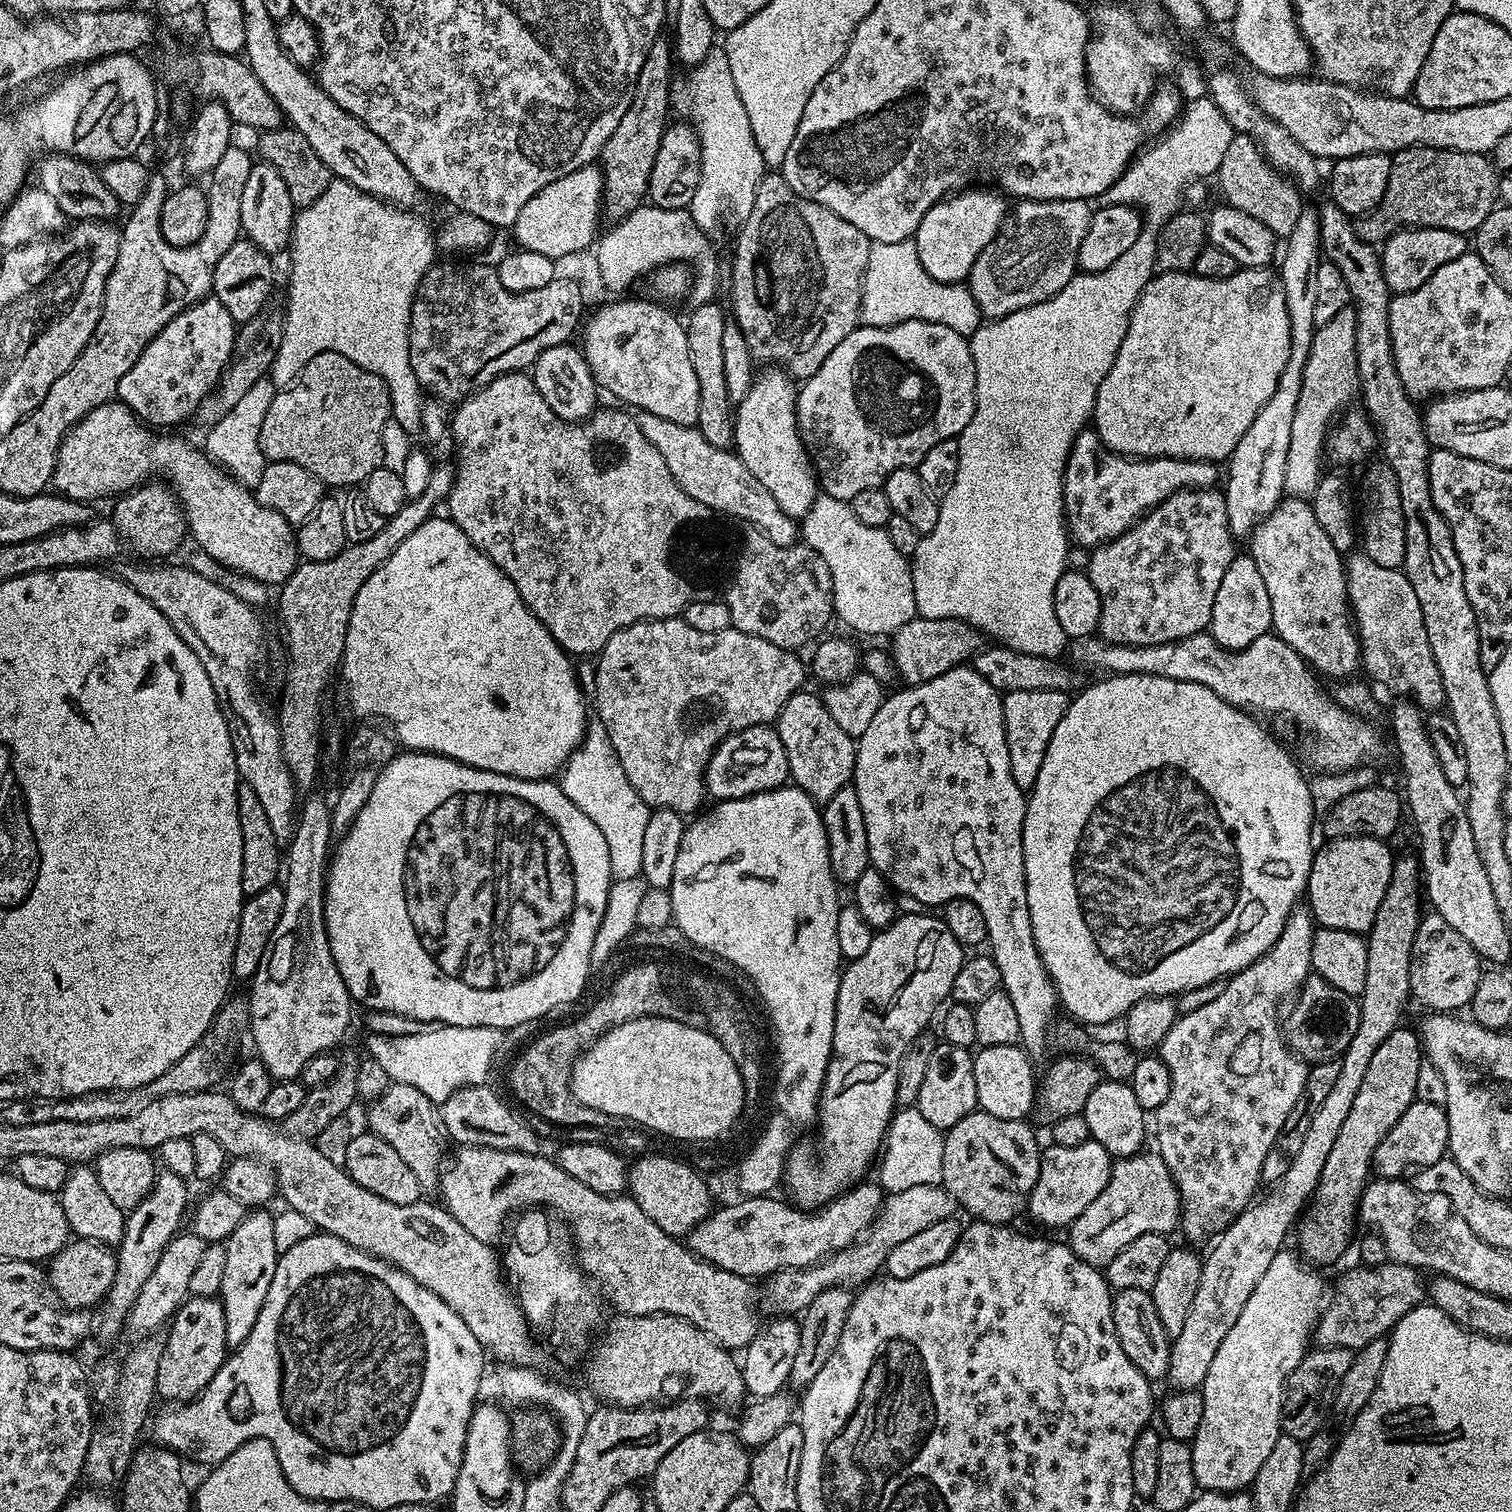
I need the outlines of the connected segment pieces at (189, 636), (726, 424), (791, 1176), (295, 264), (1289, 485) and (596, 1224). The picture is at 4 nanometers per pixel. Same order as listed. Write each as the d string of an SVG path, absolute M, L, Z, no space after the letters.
M119 564L115 565L115 575L150 601L162 618L174 626L178 638L194 650L198 662L202 662L206 678L210 678L210 686L214 686L220 712L228 723L236 772L241 781L258 794L258 802L262 802L274 838L290 841L296 830L298 789L282 754L277 713L268 709L256 685L256 671L268 656L263 622L242 597L192 568L179 568L176 564L168 564L165 568Z
M716 302L698 304L686 316L686 346L690 346L690 362L698 378L698 418L695 427L700 429L702 438L715 448L731 449L736 439L734 408L728 403L726 394L726 373L722 363L722 330L726 312Z
M910 913L897 915L891 924L879 929L862 958L847 961L840 974L834 1010L834 1042L820 1091L820 1149L816 1152L820 1168L812 1165L811 1154L799 1146L791 1149L784 1168L782 1180L785 1185L788 1183L787 1195L795 1207L803 1210L821 1208L867 1177L864 1175L871 1164L873 1167L888 1132L888 1123L892 1121L892 1113L898 1108L895 1086L898 1084L899 1058L915 1036L929 1027L932 1011L951 997L954 978L958 978L958 970L965 959L965 945L959 944L954 934L950 934L944 919L934 914Z
M335 178L326 186L326 190L322 194L322 198L318 198L318 202L314 202L309 208L302 208L297 211L296 223L292 226L292 238L290 241L292 273L288 276L284 333L270 371L270 379L276 387L281 388L291 385L298 374L305 368L306 363L310 362L311 358L316 357L318 354L342 354L344 358L349 358L355 365L361 366L364 370L369 370L386 382L391 400L391 419L398 422L409 436L416 436L416 433L419 435L423 431L424 394L420 384L417 382L417 375L414 374L414 370L410 366L408 331L410 330L410 310L414 302L414 294L418 290L422 278L431 270L433 264L437 263L438 245L434 239L434 232L428 229L427 222L422 217L415 216L416 214L415 211L405 210L395 204L388 203L387 200L379 200L377 196L366 194L362 190L358 190L358 186L354 186L350 182Z
M1347 307L1334 318L1330 318L1330 322L1319 325L1312 334L1310 354L1306 358L1306 366L1302 372L1302 391L1298 394L1298 410L1294 410L1294 423L1290 430L1290 454L1286 454L1284 490L1289 497L1314 496L1325 471L1328 433L1337 417L1349 407L1347 404L1352 399L1357 399L1359 386L1356 313L1351 307Z
M460 1146L455 1150L456 1157L453 1160L451 1157L450 1163L443 1169L438 1192L444 1195L443 1207L448 1209L451 1216L458 1218L459 1224L469 1234L474 1234L478 1242L495 1245L496 1239L504 1232L508 1216L515 1217L525 1210L547 1210L557 1217L561 1216L559 1219L570 1233L576 1263L591 1283L603 1295L604 1292L608 1295L617 1313L625 1316L677 1316L690 1321L698 1330L705 1332L708 1339L715 1340L729 1350L747 1348L760 1331L762 1319L756 1313L758 1296L752 1293L748 1285L751 1284L749 1277L730 1274L730 1270L722 1270L693 1254L692 1249L677 1237L666 1234L666 1230L662 1230L654 1218L646 1218L646 1214L642 1214L642 1206L638 1206L631 1195L598 1194L598 1190L590 1190L590 1186L578 1182L578 1178L570 1178L570 1174L566 1174L566 1170L562 1170L555 1159L548 1157L547 1160L544 1154L522 1154L471 1146Z

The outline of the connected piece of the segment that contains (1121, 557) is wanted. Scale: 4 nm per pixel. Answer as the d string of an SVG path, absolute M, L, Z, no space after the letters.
M1184 488L1181 492L1175 492L1170 498L1147 512L1134 527L1129 528L1116 540L1109 540L1107 544L1099 545L1091 549L1086 565L1086 571L1090 582L1094 582L1094 590L1098 590L1102 602L1102 614L1100 615L1099 635L1110 644L1129 644L1130 646L1158 646L1178 642L1184 638L1190 638L1194 634L1205 631L1212 623L1212 611L1214 610L1214 597L1218 595L1218 585L1226 575L1226 566L1230 566L1232 557L1237 555L1237 541L1232 535L1230 522L1226 516L1226 502L1223 491L1216 488Z

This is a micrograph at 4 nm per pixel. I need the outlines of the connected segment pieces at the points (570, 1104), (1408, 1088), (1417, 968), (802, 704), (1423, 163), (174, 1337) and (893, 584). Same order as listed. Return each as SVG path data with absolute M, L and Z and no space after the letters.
M561 1023L558 1028L552 1028L549 1032L544 1032L533 1044L528 1044L524 1048L524 1053L512 1064L512 1069L508 1072L508 1084L512 1087L512 1092L533 1112L536 1116L541 1116L544 1120L549 1120L552 1124L561 1124L564 1128L600 1128L606 1123L603 1112L595 1112L592 1108L587 1108L585 1104L579 1104L574 1098L570 1087L572 1078L572 1065L577 1055L584 1050L580 1046L580 1024L576 1023L576 1028L569 1028L567 1023Z
M1407 1026L1396 1028L1394 1034L1390 1034L1382 1046L1378 1046L1366 1075L1362 1077L1362 1086L1350 1106L1350 1115L1346 1117L1342 1131L1326 1157L1326 1166L1322 1166L1322 1178L1316 1186L1314 1199L1307 1205L1298 1224L1298 1252L1309 1265L1332 1264L1347 1250L1352 1231L1358 1225L1360 1195L1370 1182L1372 1155L1378 1142L1390 1134L1394 1122L1406 1114L1416 1099L1418 1066L1421 1062L1422 1041Z
M1428 914L1421 919L1410 954L1410 996L1415 1003L1417 1000L1425 1004L1432 1012L1455 1013L1467 1009L1474 998L1481 971L1481 957L1446 918Z
M809 690L796 692L790 702L780 711L774 727L788 759L788 774L791 783L806 793L817 805L822 806L838 790L852 784L856 769L856 740L838 722L834 722L830 710L826 710L823 699Z
M1416 146L1407 148L1392 156L1392 177L1386 186L1386 194L1382 194L1382 202L1373 212L1368 213L1356 224L1356 233L1363 240L1373 246L1383 245L1385 240L1392 237L1395 232L1401 232L1404 228L1441 228L1442 230L1454 230L1465 234L1475 233L1476 229L1482 226L1482 222L1497 207L1496 191L1500 188L1501 177L1498 175L1496 165L1485 153L1482 152L1459 152L1458 150L1446 150L1445 148L1431 148L1430 146Z
M189 1295L184 1301L184 1305L179 1308L176 1315L172 1317L167 1325L166 1333L163 1337L164 1349L162 1359L158 1362L158 1378L156 1379L157 1397L166 1399L168 1402L183 1402L185 1400L195 1400L203 1392L204 1388L218 1374L218 1370L224 1365L226 1357L230 1352L230 1345L226 1338L226 1314L219 1299L214 1296L194 1296Z
M817 495L814 506L802 518L802 540L809 544L830 566L832 592L834 594L834 616L848 628L861 632L864 636L887 637L897 632L906 622L915 620L918 613L914 600L914 582L912 581L912 566L909 557L903 556L894 542L890 542L887 531L882 528L871 528L854 518L851 503L839 500L833 496Z

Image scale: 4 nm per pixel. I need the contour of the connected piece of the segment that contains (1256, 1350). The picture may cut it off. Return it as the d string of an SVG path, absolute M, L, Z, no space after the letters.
M1282 1250L1270 1262L1266 1274L1254 1286L1254 1294L1238 1314L1238 1322L1227 1332L1222 1346L1206 1370L1202 1385L1204 1401L1202 1402L1202 1423L1198 1425L1198 1434L1190 1441L1192 1466L1197 1485L1205 1492L1238 1492L1247 1489L1262 1470L1274 1442L1281 1436L1280 1415L1284 1405L1284 1385L1298 1362L1310 1351L1310 1337L1320 1321L1320 1313L1326 1307L1324 1280L1315 1267L1309 1266L1295 1251Z

